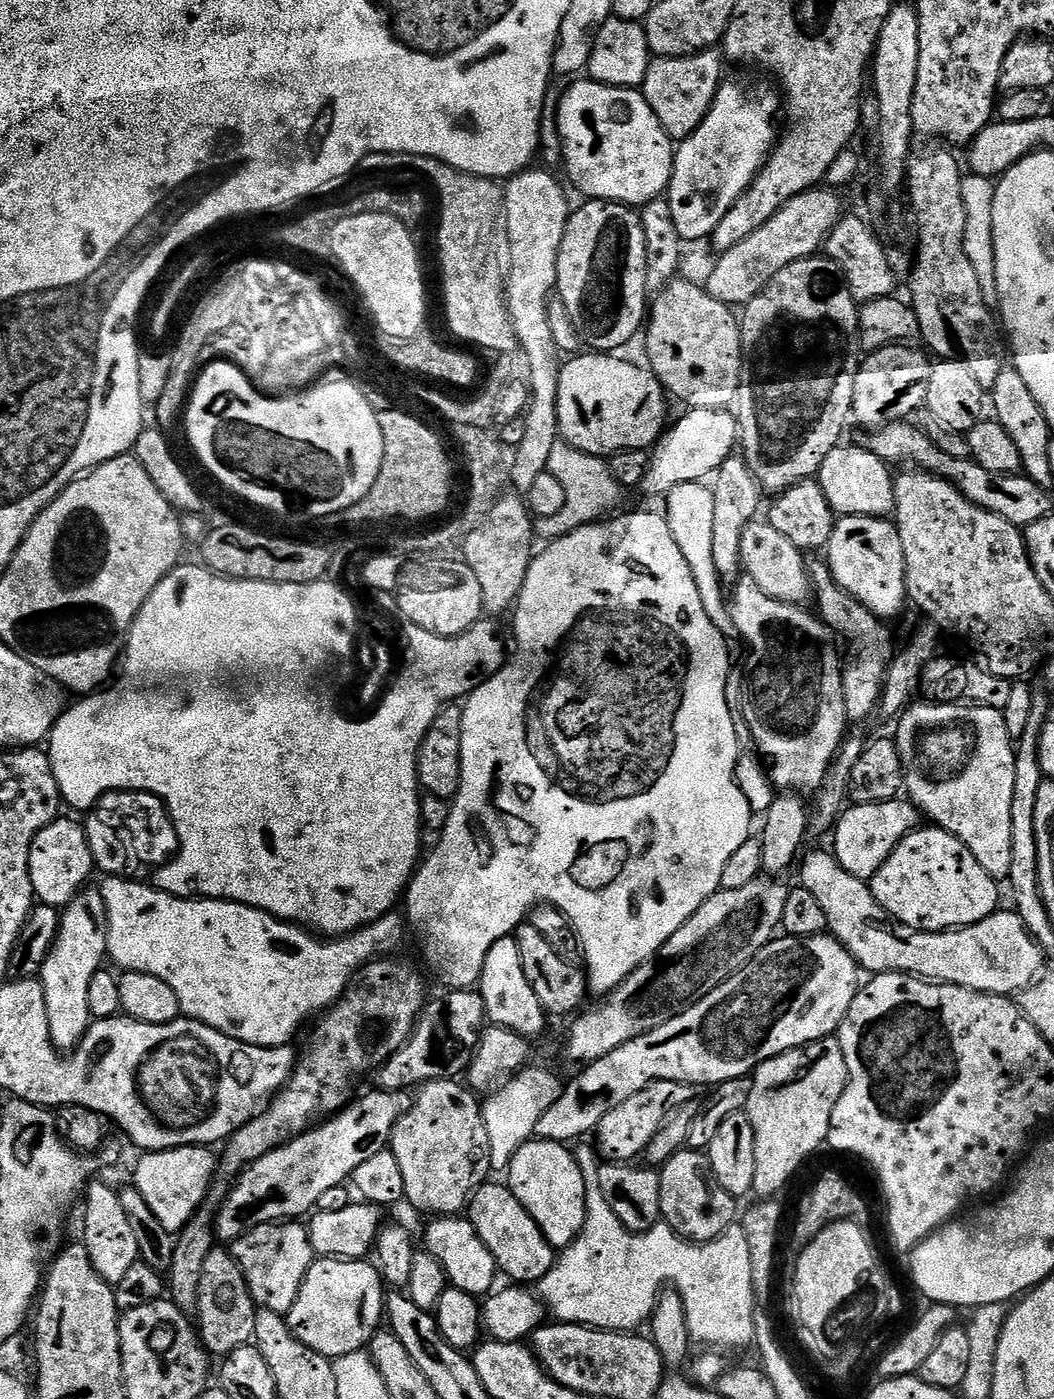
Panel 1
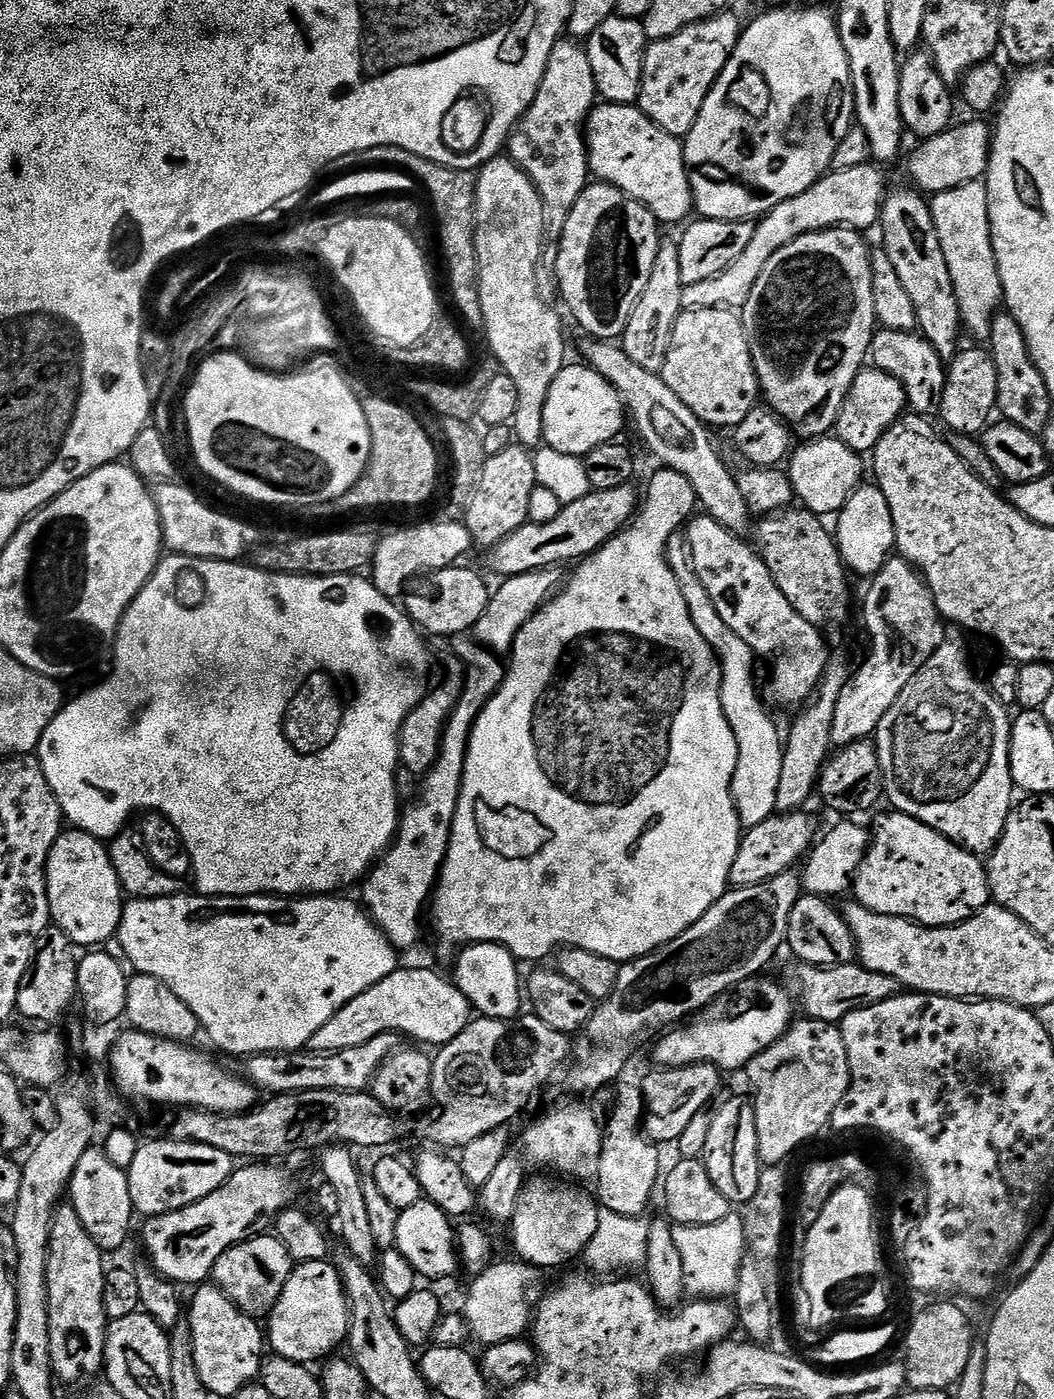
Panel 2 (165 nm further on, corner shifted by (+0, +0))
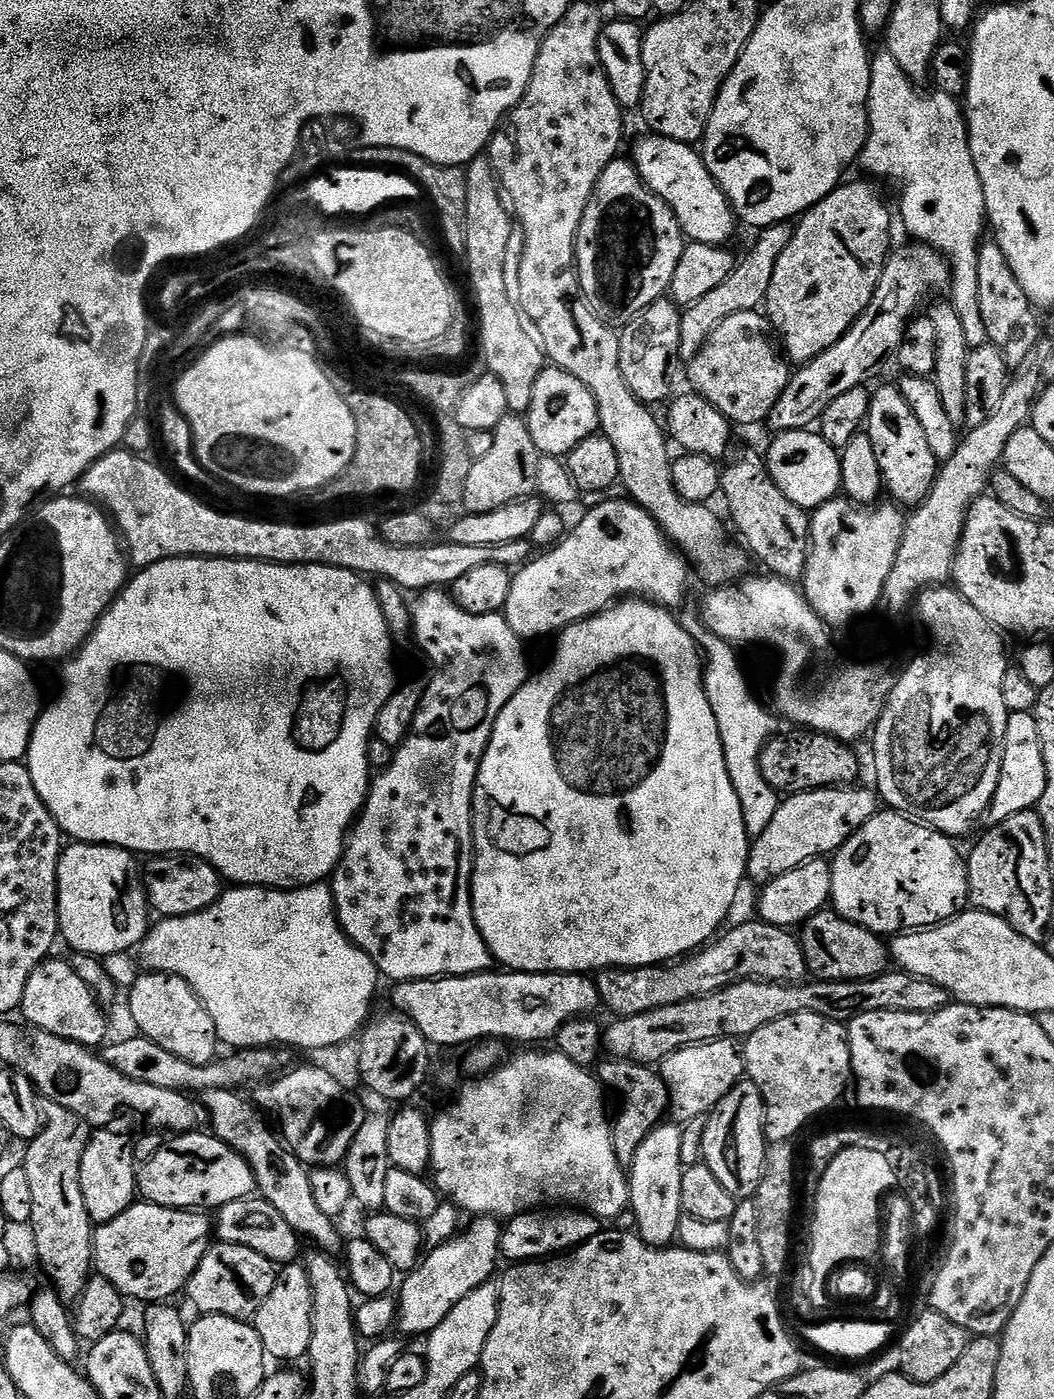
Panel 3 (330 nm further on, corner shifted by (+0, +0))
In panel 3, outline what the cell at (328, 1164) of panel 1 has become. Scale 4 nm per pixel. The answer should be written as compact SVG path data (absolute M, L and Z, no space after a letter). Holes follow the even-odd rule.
M147 1202L131 1204L121 1216L99 1225L92 1237L92 1258L99 1275L114 1282L114 1286L126 1298L132 1296L143 1302L168 1302L175 1292L183 1293L188 1280L198 1270L202 1258L214 1240L214 1220L211 1215L200 1210L167 1208Z

